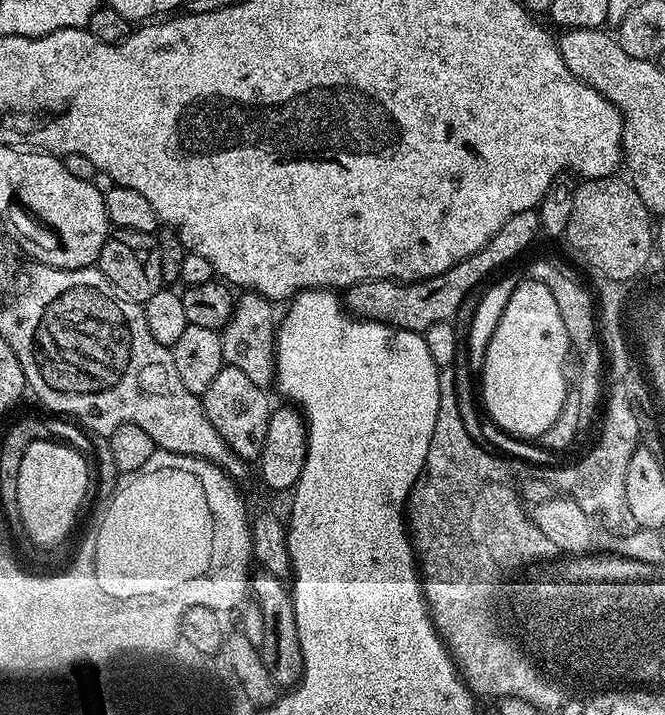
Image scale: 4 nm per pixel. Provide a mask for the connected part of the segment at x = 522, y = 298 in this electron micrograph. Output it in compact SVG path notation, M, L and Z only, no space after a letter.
M531 278L525 281L525 284L517 283L510 294L501 321L490 339L484 365L478 377L480 388L484 391L484 408L489 412L487 415L490 420L514 437L539 438L555 426L559 412L564 407L567 394L565 378L560 373L560 360L569 356L570 351L565 347L566 326L562 326L562 314L558 314L554 294L550 294L550 290L546 290L542 282Z

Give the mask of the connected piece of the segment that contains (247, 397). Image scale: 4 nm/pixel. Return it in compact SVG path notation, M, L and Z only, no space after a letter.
M227 366L218 370L214 382L210 382L204 391L202 399L210 426L222 434L226 446L230 446L230 450L234 450L234 454L238 454L238 458L245 462L256 462L262 454L267 426L274 411L273 405L268 405L268 395L265 389L254 386L254 382L250 382L242 370Z

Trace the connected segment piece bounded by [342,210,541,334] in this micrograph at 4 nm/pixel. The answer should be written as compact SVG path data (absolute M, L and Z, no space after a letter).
M539 211L519 212L474 254L455 264L437 276L415 282L395 280L364 280L360 284L349 284L342 292L342 304L351 315L362 320L377 320L379 324L390 324L394 328L405 328L411 332L424 333L434 322L452 320L462 300L471 292L477 291L480 283L495 268L511 262L520 256L541 235Z

